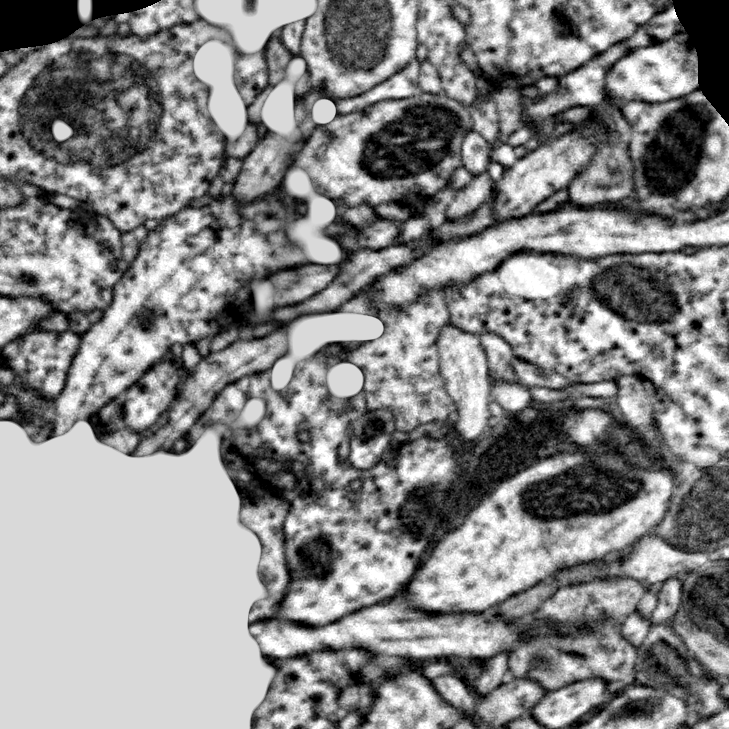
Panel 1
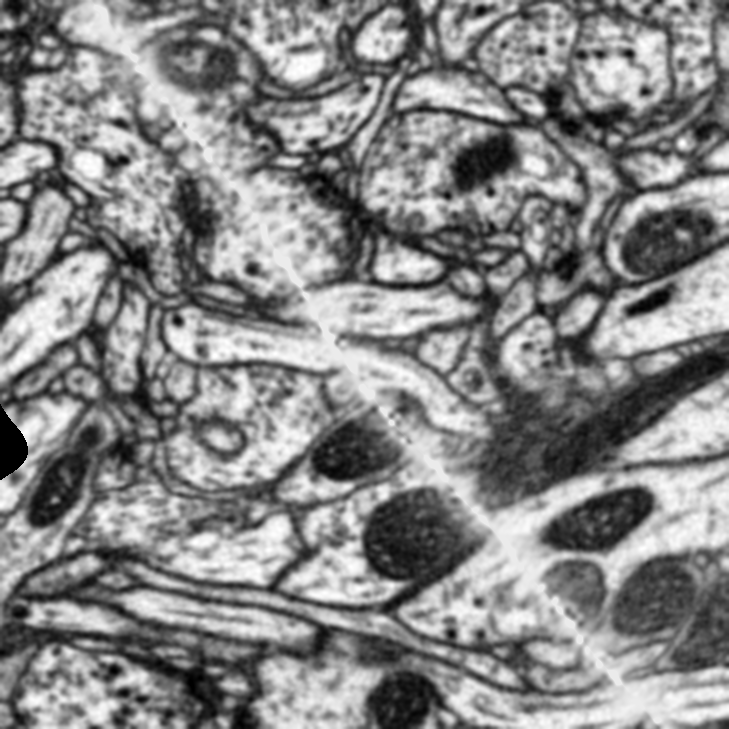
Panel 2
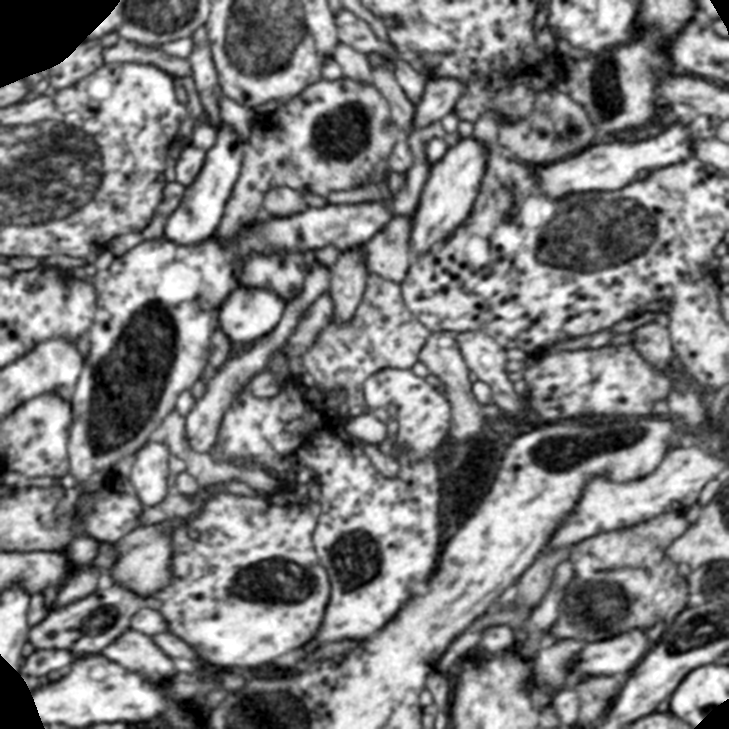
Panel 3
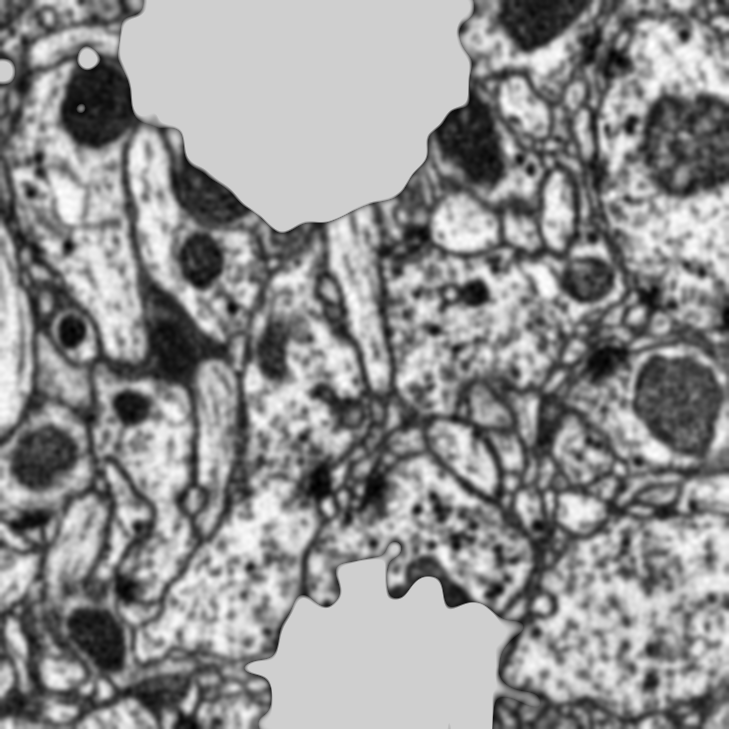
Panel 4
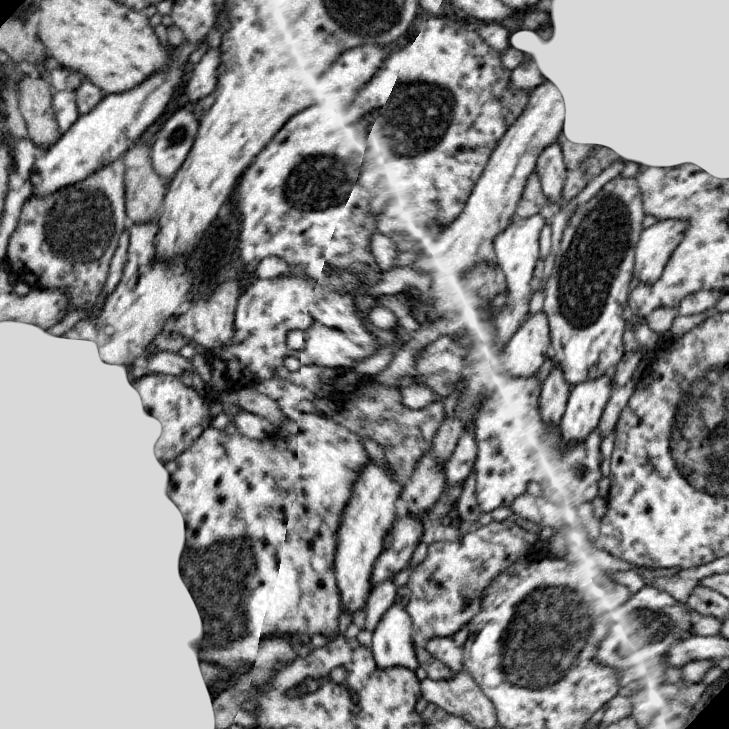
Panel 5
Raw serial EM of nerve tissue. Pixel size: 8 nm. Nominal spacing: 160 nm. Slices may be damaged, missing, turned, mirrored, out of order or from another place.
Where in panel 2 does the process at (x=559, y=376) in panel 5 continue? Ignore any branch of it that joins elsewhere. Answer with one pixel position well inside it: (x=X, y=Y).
(x=425, y=173)

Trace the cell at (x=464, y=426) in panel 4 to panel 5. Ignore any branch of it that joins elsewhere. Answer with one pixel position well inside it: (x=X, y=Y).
(x=361, y=537)

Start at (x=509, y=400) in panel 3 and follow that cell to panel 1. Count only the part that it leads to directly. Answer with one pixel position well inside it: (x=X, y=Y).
(x=498, y=350)

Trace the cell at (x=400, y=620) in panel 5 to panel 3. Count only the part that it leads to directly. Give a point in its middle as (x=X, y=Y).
(x=440, y=96)

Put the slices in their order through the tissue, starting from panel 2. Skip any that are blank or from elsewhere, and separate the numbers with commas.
2, 1, 3, 5, 4

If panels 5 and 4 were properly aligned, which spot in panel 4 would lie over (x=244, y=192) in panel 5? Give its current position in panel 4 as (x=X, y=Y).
(x=161, y=322)

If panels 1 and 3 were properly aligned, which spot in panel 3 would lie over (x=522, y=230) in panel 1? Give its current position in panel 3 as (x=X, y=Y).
(x=477, y=220)

